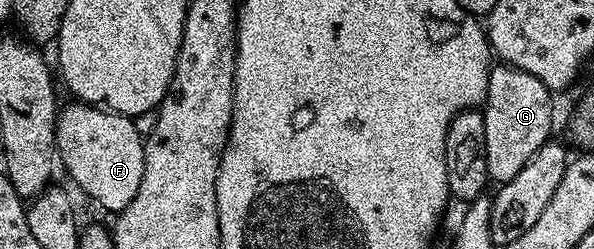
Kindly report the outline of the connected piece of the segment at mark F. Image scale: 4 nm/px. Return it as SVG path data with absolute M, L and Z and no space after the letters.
M71 103L56 114L56 151L68 177L112 215L119 215L138 195L144 170L144 142L135 120L111 109Z

